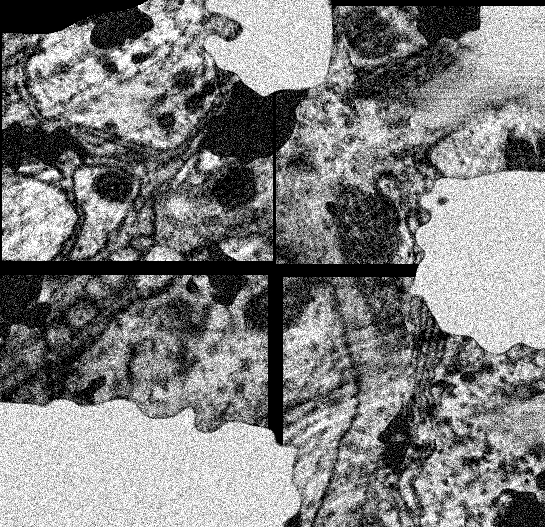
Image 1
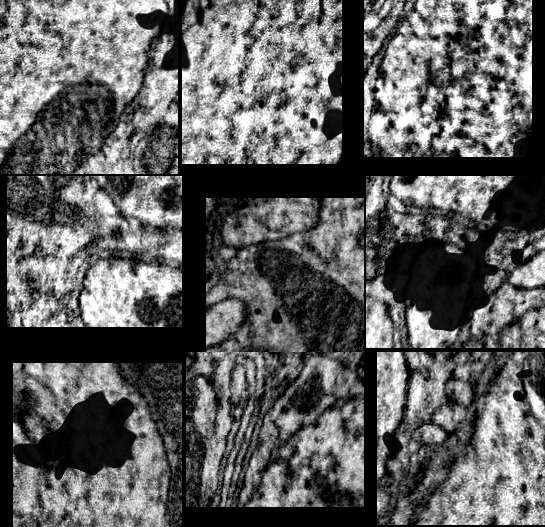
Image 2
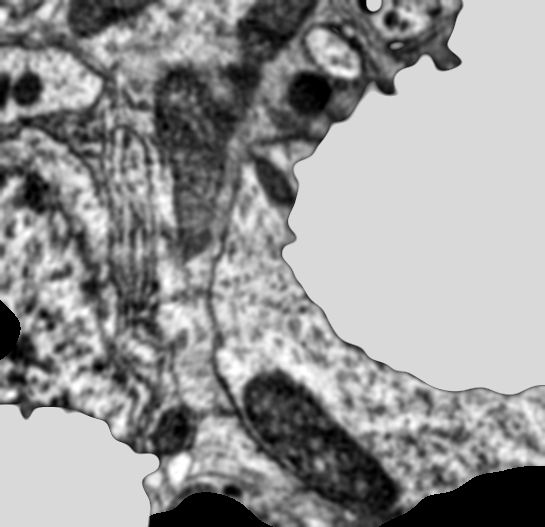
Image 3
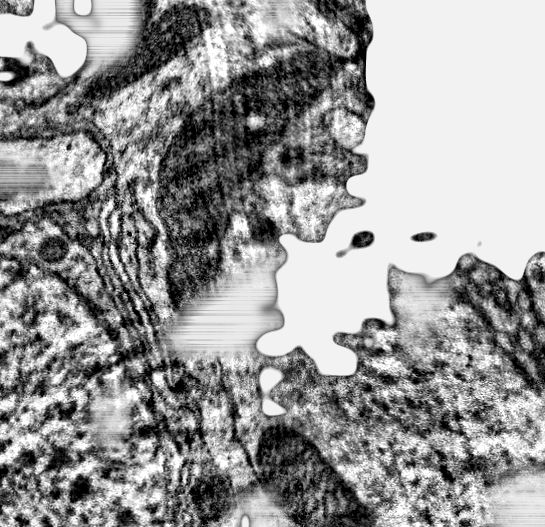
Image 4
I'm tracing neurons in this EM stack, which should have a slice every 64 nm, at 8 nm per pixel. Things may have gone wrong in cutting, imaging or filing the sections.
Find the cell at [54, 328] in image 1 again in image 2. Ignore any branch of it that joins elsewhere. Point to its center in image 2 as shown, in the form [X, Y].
[425, 434]

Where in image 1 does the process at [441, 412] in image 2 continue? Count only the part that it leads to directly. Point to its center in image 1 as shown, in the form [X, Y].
[79, 314]

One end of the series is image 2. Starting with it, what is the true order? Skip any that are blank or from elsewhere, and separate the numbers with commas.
2, 4, 3, 1

